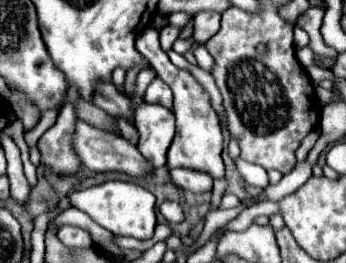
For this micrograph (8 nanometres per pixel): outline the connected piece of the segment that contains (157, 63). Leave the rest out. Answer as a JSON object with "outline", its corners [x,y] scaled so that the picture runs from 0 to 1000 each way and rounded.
{"outline":[[[419,110],[408,118],[408,133],[396,141],[396,194],[431,232],[431,247],[448,262],[454,293],[471,300],[500,361],[506,361],[506,399],[500,399],[500,430],[512,445],[512,513],[488,559],[488,589],[483,589],[483,635],[552,635],[552,643],[575,643],[575,650],[598,650],[616,673],[639,673],[650,665],[650,627],[639,605],[639,574],[645,574],[645,506],[639,506],[639,475],[633,475],[633,445],[621,437],[610,392],[604,392],[604,361],[598,346],[575,323],[575,308],[564,293],[552,293],[540,270],[512,262],[483,202],[465,194],[460,179],[460,118],[454,110]]]}

